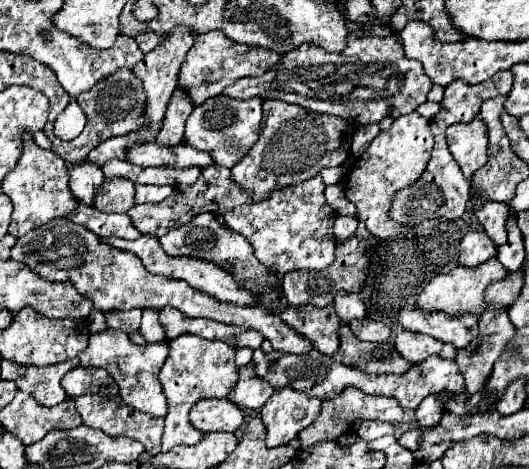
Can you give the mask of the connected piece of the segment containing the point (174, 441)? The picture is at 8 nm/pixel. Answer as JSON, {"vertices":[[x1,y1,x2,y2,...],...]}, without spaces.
{"vertices":[[181,335,169,341,169,357,159,373,163,393,167,397,167,415,163,429,163,451,175,445,195,445,205,433,197,431,189,421,189,411,201,399,225,399,237,385,235,349,221,341,207,341,197,335]]}

